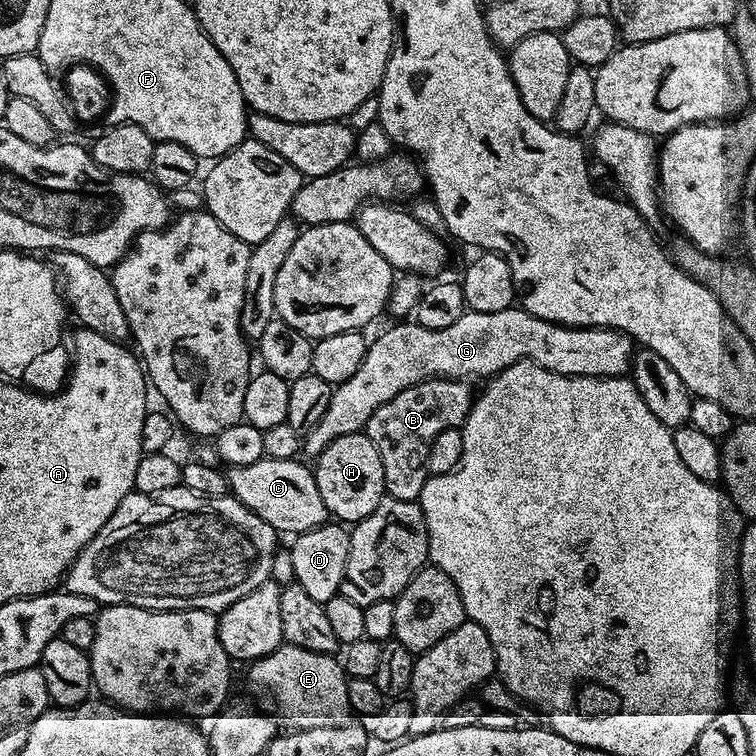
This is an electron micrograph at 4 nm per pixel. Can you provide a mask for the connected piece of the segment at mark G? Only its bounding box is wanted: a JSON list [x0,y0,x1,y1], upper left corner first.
[302,306,634,458]

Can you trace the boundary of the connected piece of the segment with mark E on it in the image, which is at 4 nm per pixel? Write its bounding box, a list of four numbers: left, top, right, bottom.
[247,643,349,729]

